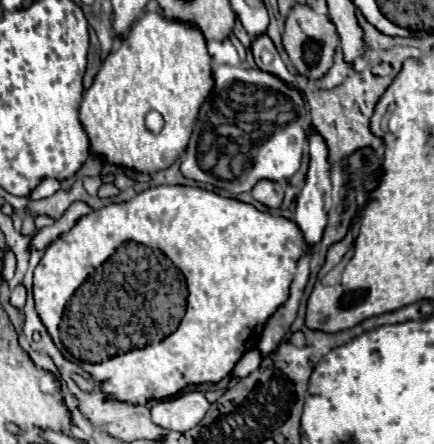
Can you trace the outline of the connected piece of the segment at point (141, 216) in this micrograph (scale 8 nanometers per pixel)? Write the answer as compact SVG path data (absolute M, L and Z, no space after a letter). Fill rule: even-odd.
M198 186L151 187L138 193L130 201L110 203L102 209L90 211L88 215L78 219L78 223L68 233L60 235L54 243L50 243L38 267L34 269L34 283L32 283L34 307L40 321L46 325L54 345L60 349L60 353L66 359L78 363L84 371L88 371L100 383L100 391L104 395L120 403L146 405L152 399L174 397L188 385L222 381L246 351L256 349L264 323L288 299L290 283L296 273L298 259L300 255L304 255L304 247L306 247L304 235L300 235L300 227L296 227L292 219L258 211L254 205L242 203L238 199L222 197L214 191L206 191ZM124 241L136 241L140 245L162 251L182 271L188 285L186 315L182 317L178 329L166 339L162 339L160 343L148 345L144 349L132 349L128 353L110 357L102 363L90 365L76 361L72 355L68 355L68 351L64 351L58 339L58 325L62 319L62 311L70 301L70 297L74 295L74 291L86 281L86 277L96 267L100 267Z

